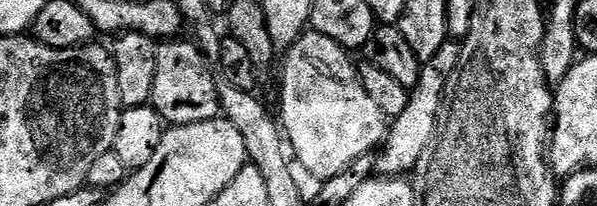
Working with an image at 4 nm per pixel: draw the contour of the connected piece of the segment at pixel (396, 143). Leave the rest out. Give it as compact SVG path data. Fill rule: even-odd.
M454 43L443 45L437 55L433 55L431 60L420 68L419 82L415 88L410 90L407 106L401 115L397 115L390 122L386 138L378 150L375 159L376 174L385 177L399 177L412 172L425 152L425 147L429 147L429 139L433 139L435 130L435 120L439 114L439 104L443 98L443 88L447 85L447 77L459 65L460 46Z

